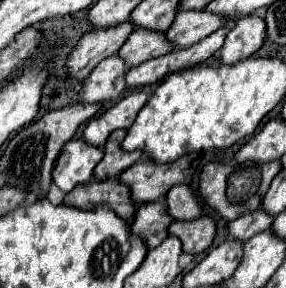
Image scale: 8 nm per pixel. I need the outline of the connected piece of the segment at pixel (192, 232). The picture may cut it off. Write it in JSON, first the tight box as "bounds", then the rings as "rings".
{"bounds":[169,217,215,255],"rings":[[[199,217],[193,221],[173,221],[169,225],[169,235],[175,235],[181,239],[183,253],[199,255],[213,241],[215,221],[211,217]]]}

